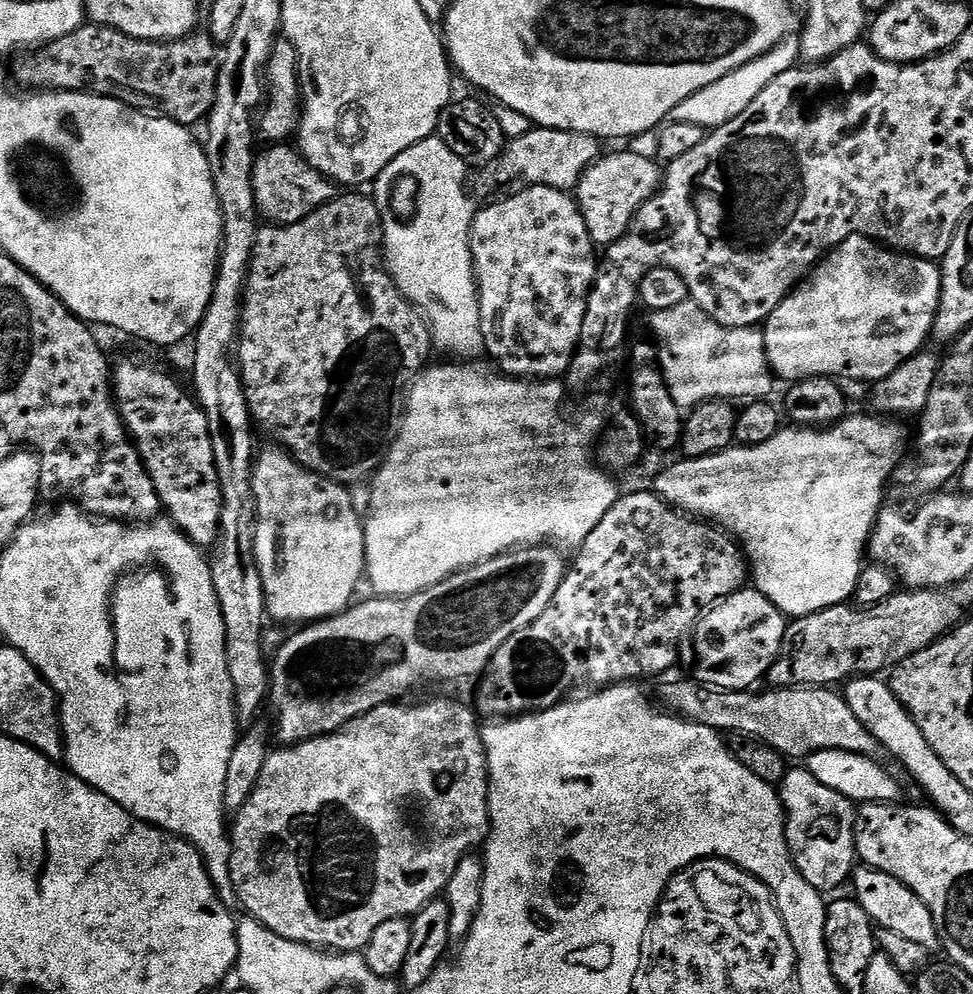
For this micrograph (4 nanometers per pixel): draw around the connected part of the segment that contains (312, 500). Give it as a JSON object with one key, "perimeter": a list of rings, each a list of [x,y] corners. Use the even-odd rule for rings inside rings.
{"perimeter":[[[268,446],[264,453],[255,457],[252,465],[252,493],[256,499],[256,537],[252,543],[252,553],[256,559],[258,574],[264,587],[264,597],[268,607],[267,615],[272,616],[280,624],[296,624],[292,626],[307,626],[317,620],[328,620],[332,616],[338,616],[347,610],[353,603],[352,595],[356,592],[360,580],[365,579],[366,565],[364,562],[364,525],[362,523],[361,513],[356,513],[356,504],[352,501],[352,496],[347,487],[342,484],[335,484],[332,480],[323,480],[318,474],[308,472],[303,466],[288,455],[278,446]]]}

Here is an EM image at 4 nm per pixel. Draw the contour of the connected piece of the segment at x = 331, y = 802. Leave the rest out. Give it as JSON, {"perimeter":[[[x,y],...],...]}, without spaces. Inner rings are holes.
{"perimeter":[[[428,700],[425,704],[404,704],[408,702],[393,702],[391,704],[383,704],[374,710],[370,710],[366,714],[362,714],[358,718],[354,718],[349,724],[345,724],[343,728],[336,732],[331,732],[325,736],[319,736],[313,740],[307,740],[301,744],[289,744],[280,746],[269,751],[266,762],[262,766],[262,774],[258,778],[258,786],[254,786],[254,794],[250,794],[250,798],[246,798],[246,806],[242,806],[240,812],[235,813],[233,822],[230,824],[230,839],[232,842],[232,857],[230,858],[230,874],[233,878],[234,890],[237,891],[239,907],[243,909],[247,915],[254,917],[260,924],[266,925],[274,934],[278,934],[282,938],[286,938],[290,942],[298,942],[299,944],[310,944],[313,948],[321,950],[335,950],[337,953],[356,952],[367,948],[370,938],[374,934],[374,930],[378,930],[378,926],[382,926],[382,922],[390,922],[391,920],[402,920],[411,918],[417,912],[421,912],[423,908],[430,903],[431,900],[437,899],[447,888],[450,878],[454,878],[454,870],[458,870],[458,862],[462,862],[462,858],[466,858],[473,851],[475,844],[483,845],[488,839],[490,825],[488,823],[488,755],[484,752],[484,738],[482,735],[481,725],[476,725],[478,716],[471,707],[467,708],[464,704],[459,704],[456,700]]]}

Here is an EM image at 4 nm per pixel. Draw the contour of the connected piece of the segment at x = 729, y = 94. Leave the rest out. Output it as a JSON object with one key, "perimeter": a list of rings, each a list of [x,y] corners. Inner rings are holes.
{"perimeter":[[[786,39],[771,48],[764,56],[751,60],[746,66],[726,74],[726,78],[698,90],[698,94],[686,98],[686,102],[678,102],[678,106],[670,110],[667,123],[690,122],[690,126],[698,126],[705,130],[721,128],[723,124],[730,122],[730,118],[738,118],[738,114],[742,114],[742,110],[746,110],[746,106],[750,106],[750,102],[754,102],[754,98],[758,98],[758,94],[762,94],[762,90],[766,90],[766,86],[770,86],[774,78],[778,78],[778,74],[786,74],[786,70],[797,67],[799,60],[799,39]]]}

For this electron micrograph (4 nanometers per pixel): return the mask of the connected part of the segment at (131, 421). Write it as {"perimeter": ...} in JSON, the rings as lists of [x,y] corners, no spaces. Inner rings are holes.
{"perimeter":[[[124,360],[117,368],[115,365],[110,383],[120,420],[144,461],[157,501],[163,511],[164,508],[168,511],[167,519],[193,540],[197,548],[211,549],[220,534],[222,494],[206,414],[193,393],[170,373],[140,360]]]}

